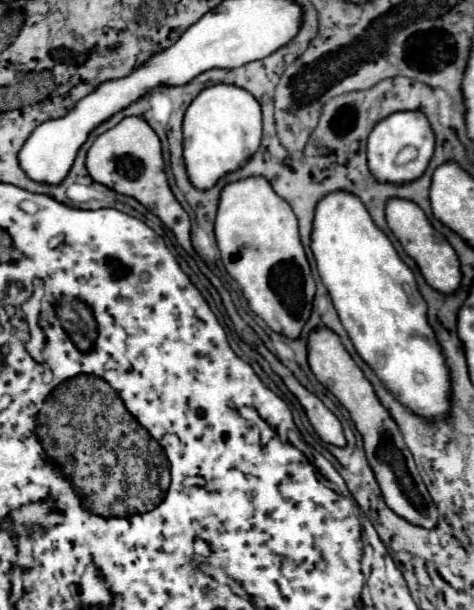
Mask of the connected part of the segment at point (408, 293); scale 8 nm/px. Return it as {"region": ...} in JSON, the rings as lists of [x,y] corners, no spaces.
{"region":[[[332,191],[324,195],[314,211],[314,223],[310,233],[310,249],[314,253],[318,273],[326,285],[330,299],[338,311],[338,317],[352,339],[358,355],[372,367],[372,371],[382,379],[382,383],[404,403],[410,411],[436,419],[444,417],[448,411],[448,367],[444,355],[432,335],[432,329],[426,321],[426,303],[416,287],[412,271],[398,257],[390,239],[380,231],[370,213],[366,211],[360,197],[348,191]]]}

